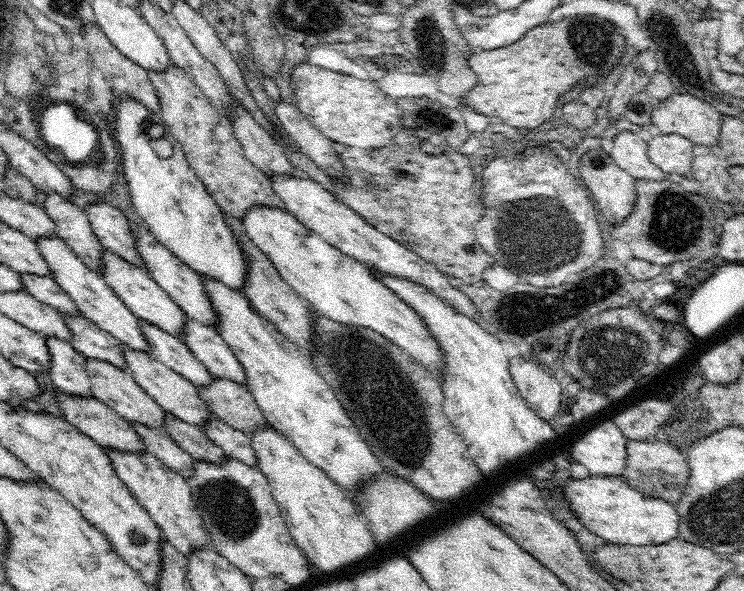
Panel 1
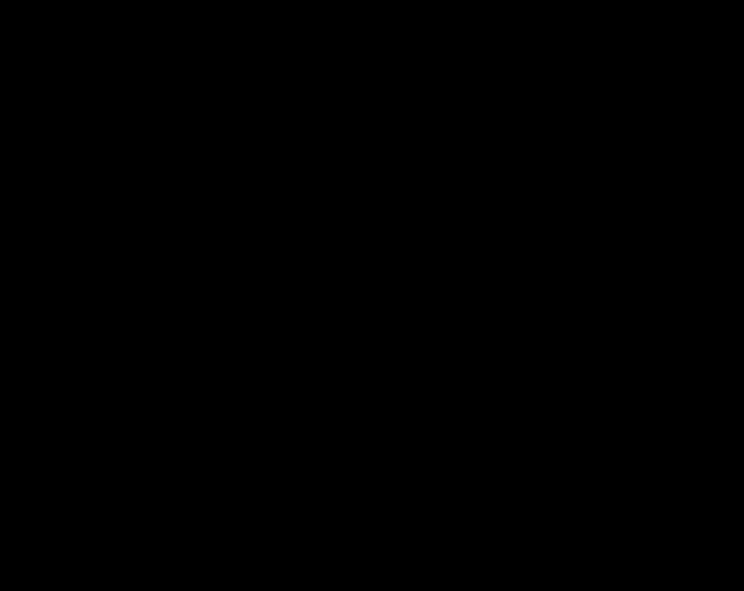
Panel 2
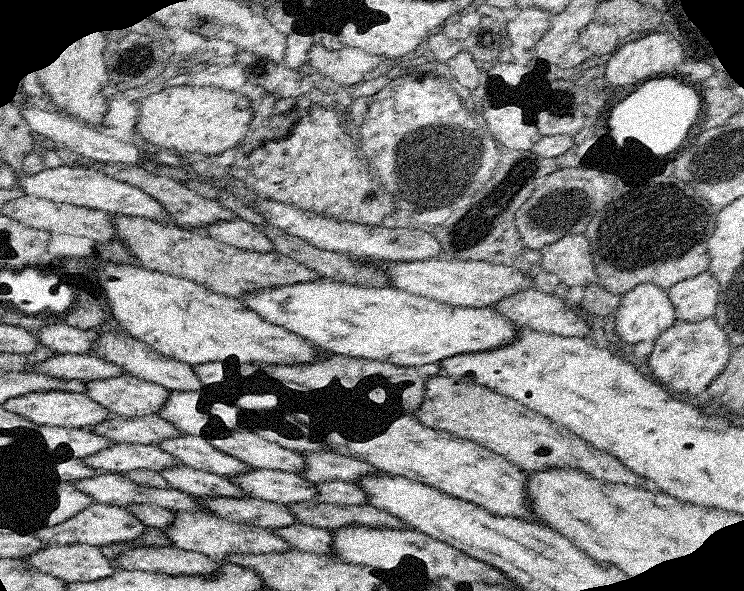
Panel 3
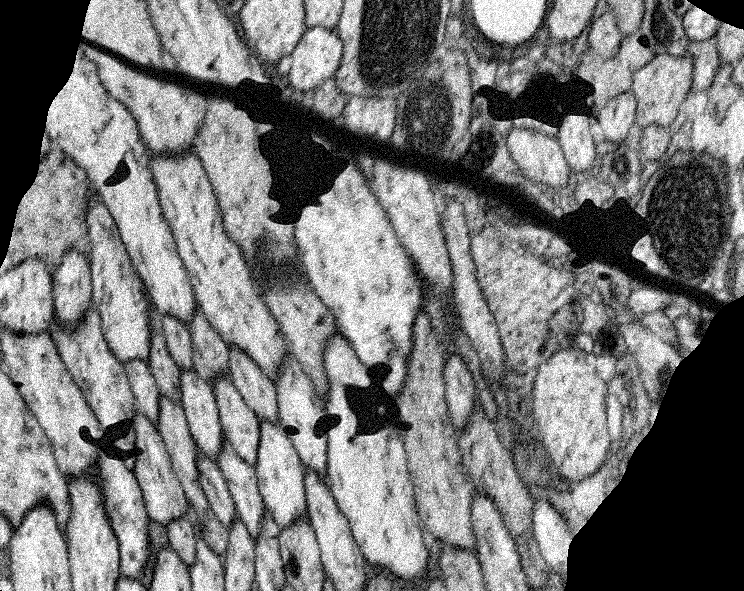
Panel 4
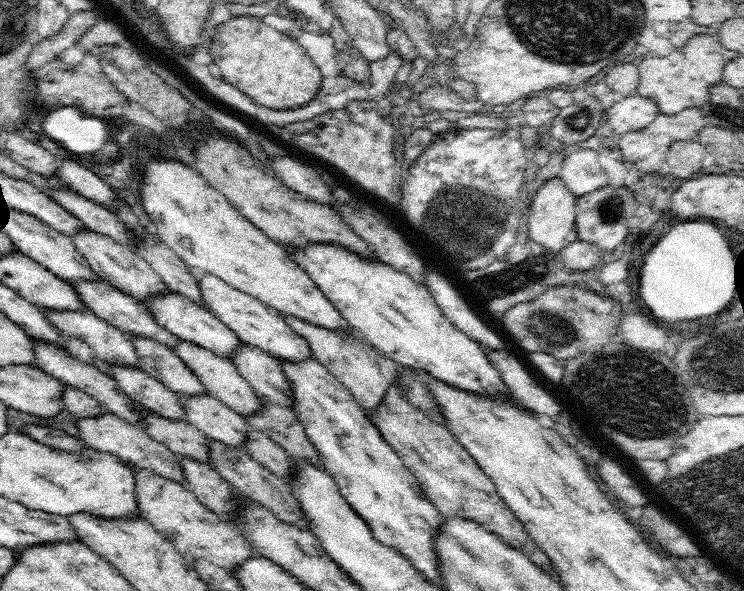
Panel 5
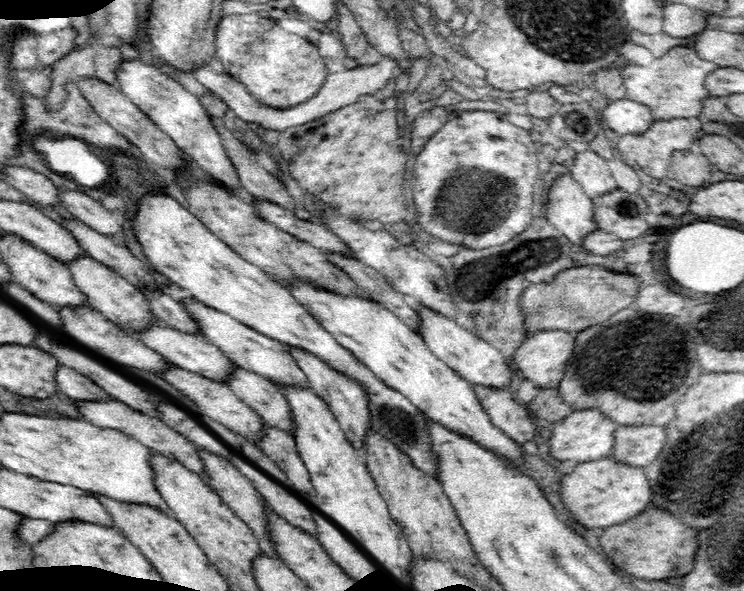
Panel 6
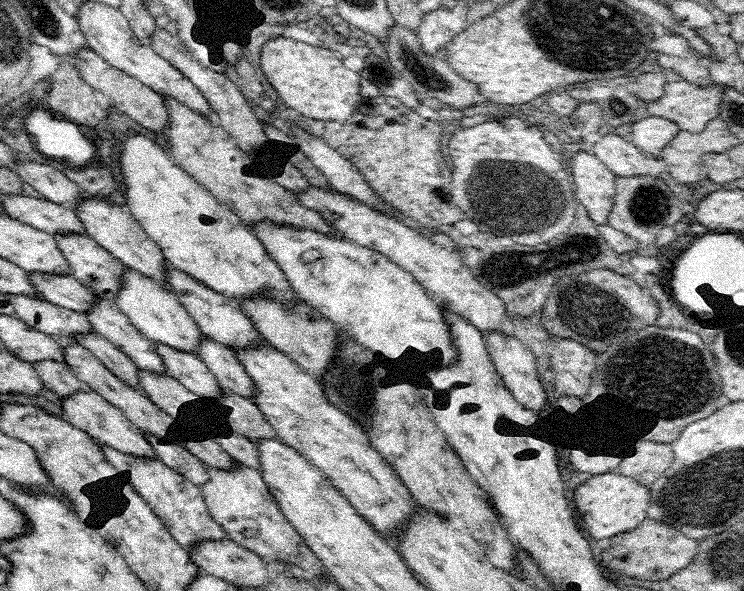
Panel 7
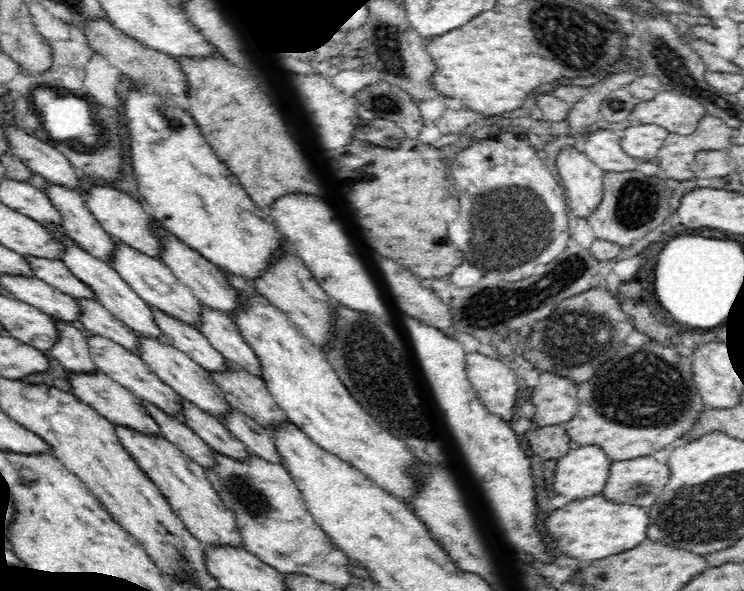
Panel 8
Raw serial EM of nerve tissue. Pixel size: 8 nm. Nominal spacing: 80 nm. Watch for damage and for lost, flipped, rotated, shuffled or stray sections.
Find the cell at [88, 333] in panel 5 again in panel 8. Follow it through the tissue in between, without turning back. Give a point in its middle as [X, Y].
[65, 308]

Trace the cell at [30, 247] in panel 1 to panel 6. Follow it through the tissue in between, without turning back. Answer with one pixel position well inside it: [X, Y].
[53, 281]

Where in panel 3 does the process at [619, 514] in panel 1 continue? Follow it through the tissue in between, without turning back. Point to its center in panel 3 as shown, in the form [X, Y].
[688, 357]

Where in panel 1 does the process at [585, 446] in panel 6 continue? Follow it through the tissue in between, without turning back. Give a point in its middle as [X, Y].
[600, 446]

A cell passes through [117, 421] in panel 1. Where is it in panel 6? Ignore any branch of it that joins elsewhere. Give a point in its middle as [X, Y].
[112, 414]

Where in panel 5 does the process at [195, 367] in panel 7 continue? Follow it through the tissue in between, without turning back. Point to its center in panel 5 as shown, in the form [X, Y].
[221, 378]

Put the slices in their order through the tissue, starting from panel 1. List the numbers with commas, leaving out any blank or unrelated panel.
1, 8, 7, 4, 3, 5, 6

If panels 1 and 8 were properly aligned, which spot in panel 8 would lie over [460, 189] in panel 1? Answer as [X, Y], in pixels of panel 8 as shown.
[443, 187]

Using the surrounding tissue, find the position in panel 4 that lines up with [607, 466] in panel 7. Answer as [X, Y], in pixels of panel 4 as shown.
[302, 36]

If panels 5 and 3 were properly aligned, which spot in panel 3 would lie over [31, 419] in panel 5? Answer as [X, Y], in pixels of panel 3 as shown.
[124, 549]

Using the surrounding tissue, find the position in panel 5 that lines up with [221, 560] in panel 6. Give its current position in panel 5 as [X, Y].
[206, 570]

